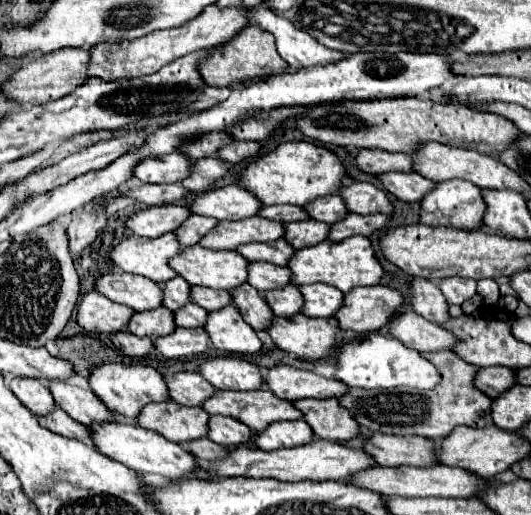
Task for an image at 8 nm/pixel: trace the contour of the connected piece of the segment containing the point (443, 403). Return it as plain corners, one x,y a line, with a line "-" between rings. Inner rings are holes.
431,351
421,353
429,359
441,375
441,381
435,389
415,391
415,389
359,389
353,387
339,397
339,403
353,415
353,419
369,429
371,433
389,433
389,435
421,435
431,441
439,441
453,431
457,425
467,427
489,427
491,419
491,399
481,391
475,391
471,379
475,377
475,367
463,363
451,351

